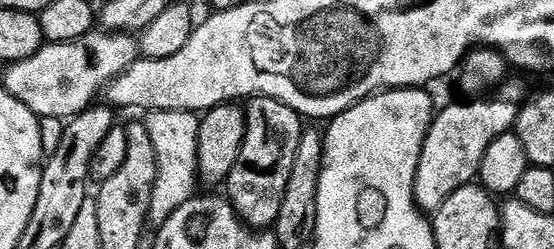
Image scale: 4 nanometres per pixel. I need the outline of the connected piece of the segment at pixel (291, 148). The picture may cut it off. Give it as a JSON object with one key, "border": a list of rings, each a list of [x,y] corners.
{"border":[[[273,98],[248,100],[245,116],[247,130],[243,136],[239,158],[229,171],[225,182],[225,197],[244,225],[255,231],[267,231],[274,226],[277,203],[282,201],[283,193],[287,190],[287,178],[305,129],[304,126],[291,125],[288,108]]]}

